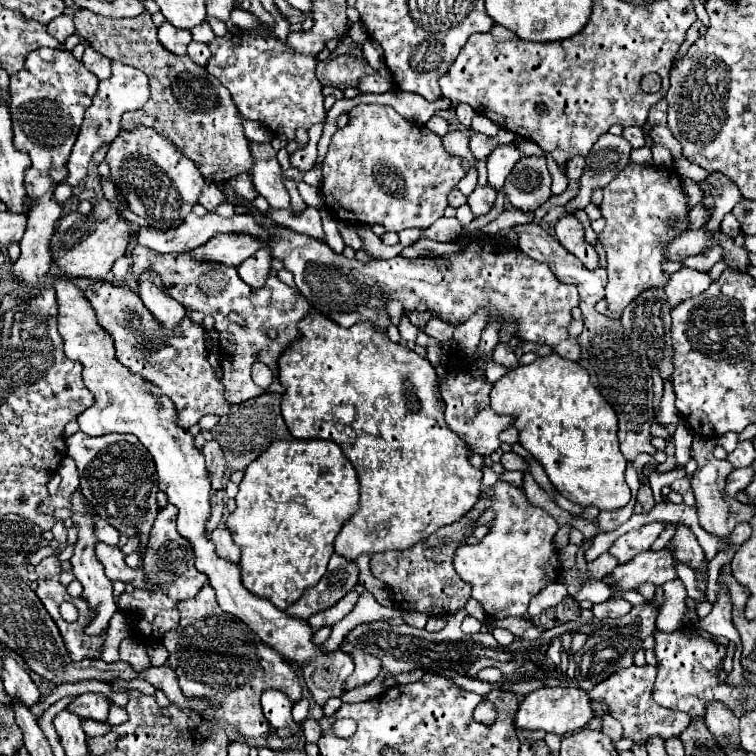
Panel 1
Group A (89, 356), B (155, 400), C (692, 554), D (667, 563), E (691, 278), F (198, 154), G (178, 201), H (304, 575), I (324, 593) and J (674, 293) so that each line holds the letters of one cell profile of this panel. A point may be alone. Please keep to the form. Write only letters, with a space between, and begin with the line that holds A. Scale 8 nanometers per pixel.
A B
C
D
E J
F
G
H
I

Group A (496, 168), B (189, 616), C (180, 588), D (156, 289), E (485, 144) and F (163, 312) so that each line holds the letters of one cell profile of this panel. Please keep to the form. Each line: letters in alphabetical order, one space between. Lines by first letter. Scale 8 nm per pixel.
A
B
C
D F
E

